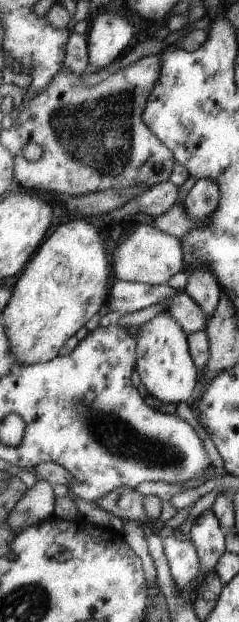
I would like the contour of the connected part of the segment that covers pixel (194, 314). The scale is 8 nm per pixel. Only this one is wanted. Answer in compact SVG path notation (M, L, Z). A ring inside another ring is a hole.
M180 293L167 302L165 311L177 319L177 323L187 334L202 331L207 326L209 318L201 309L200 304L192 296Z

